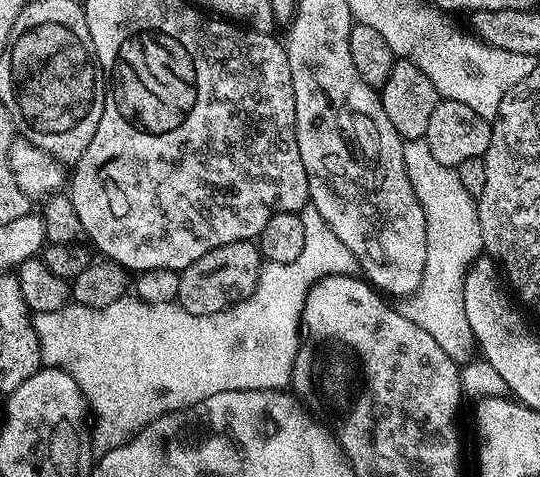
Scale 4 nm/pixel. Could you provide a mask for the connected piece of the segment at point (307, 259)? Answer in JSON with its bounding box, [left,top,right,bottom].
[33,205,358,456]

